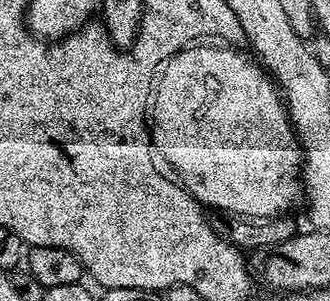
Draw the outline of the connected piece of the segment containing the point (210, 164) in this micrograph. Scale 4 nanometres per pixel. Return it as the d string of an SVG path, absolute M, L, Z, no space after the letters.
M192 45L179 51L172 59L167 60L163 64L161 74L153 87L153 106L149 111L151 142L158 158L162 162L164 159L175 170L173 172L174 178L182 183L184 189L198 203L202 203L204 208L212 209L211 207L216 207L219 213L226 213L228 216L243 216L246 219L278 219L291 213L289 211L298 205L299 199L301 203L301 200L304 198L305 192L301 178L303 152L299 146L295 128L292 126L291 116L287 114L287 104L280 88L277 86L274 78L250 54L247 55L242 55L239 49L232 49L227 45Z

